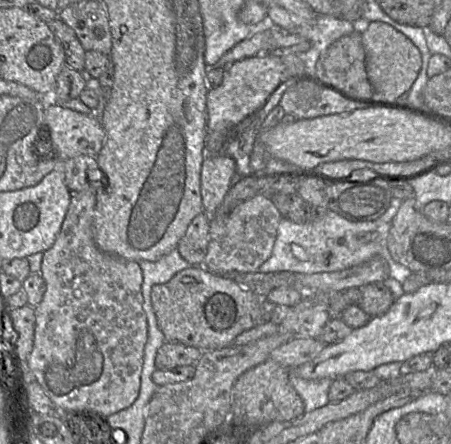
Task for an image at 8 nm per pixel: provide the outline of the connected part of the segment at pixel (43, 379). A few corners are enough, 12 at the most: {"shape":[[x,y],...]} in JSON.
{"shape":[[70,191],[28,367],[63,413],[138,398],[141,268]]}

